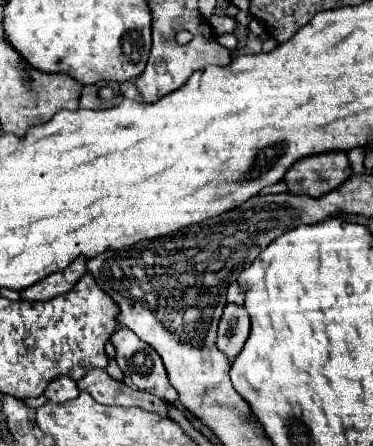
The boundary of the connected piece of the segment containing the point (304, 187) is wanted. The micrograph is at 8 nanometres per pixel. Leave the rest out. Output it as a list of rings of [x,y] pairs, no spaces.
[[[336,150],[336,152],[312,154],[312,156],[306,156],[306,158],[294,162],[294,166],[286,172],[284,182],[288,184],[288,192],[292,192],[292,194],[304,194],[310,198],[320,198],[320,196],[332,192],[334,188],[338,188],[350,176],[352,176],[352,170],[350,170],[346,152]]]

